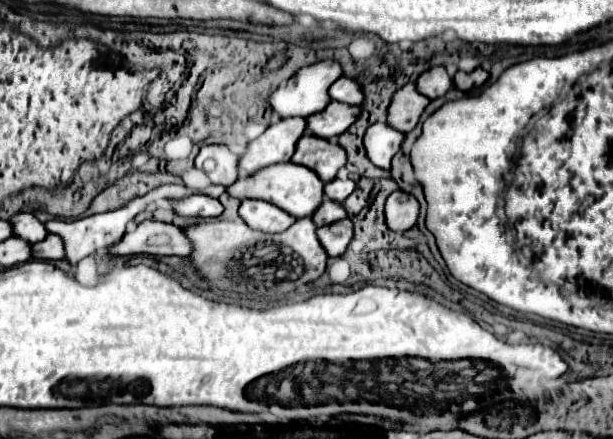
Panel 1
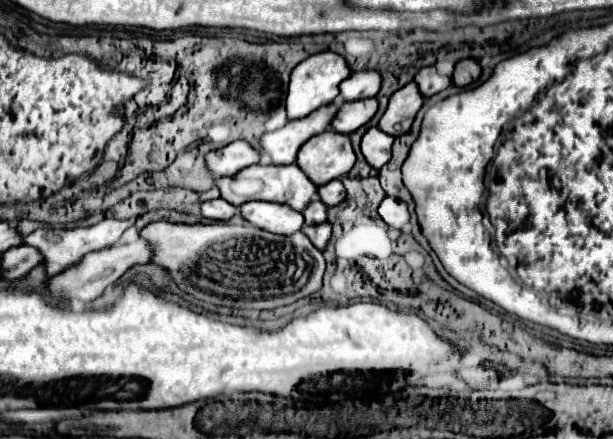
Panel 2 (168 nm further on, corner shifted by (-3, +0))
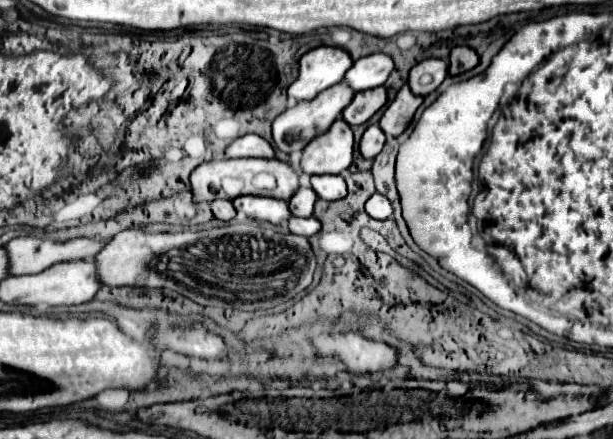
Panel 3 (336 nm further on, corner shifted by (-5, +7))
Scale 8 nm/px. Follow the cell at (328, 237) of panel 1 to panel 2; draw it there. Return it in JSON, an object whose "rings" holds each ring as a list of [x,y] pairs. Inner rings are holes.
{"rings":[[[323,222],[323,224],[317,224],[317,226],[303,226],[301,228],[305,232],[305,236],[313,242],[315,248],[323,250],[329,242],[329,236],[331,236],[331,226],[329,222]]]}

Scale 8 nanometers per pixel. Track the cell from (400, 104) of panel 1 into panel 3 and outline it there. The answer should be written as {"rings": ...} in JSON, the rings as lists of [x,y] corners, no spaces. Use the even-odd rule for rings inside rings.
{"rings":[[[407,83],[399,89],[397,97],[393,99],[393,103],[385,109],[381,121],[379,121],[379,127],[383,129],[385,135],[393,135],[397,137],[399,133],[405,131],[405,127],[411,123],[417,107],[423,103],[423,97],[415,95]]]}

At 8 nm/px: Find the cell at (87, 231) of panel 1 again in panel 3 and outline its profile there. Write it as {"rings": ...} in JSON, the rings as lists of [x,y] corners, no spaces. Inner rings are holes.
{"rings":[[[17,237],[5,247],[11,259],[11,275],[41,273],[43,269],[73,259],[95,257],[109,239],[95,241],[91,237],[75,237],[67,241],[51,241],[39,237]]]}

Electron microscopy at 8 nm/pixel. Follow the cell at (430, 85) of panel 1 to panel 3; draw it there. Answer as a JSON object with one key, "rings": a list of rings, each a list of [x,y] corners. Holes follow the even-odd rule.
{"rings":[[[423,59],[421,63],[417,63],[413,69],[411,69],[411,73],[409,73],[409,87],[411,87],[411,91],[415,91],[415,95],[427,95],[427,93],[431,93],[431,91],[435,91],[441,83],[443,83],[443,79],[447,77],[447,63],[445,61],[441,61],[441,59]],[[423,75],[431,75],[431,83],[427,83],[427,85],[423,85],[421,83],[421,77]]]}

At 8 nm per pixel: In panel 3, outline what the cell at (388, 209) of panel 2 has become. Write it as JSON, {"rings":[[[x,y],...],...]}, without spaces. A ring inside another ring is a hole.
{"rings":[[[375,193],[367,203],[365,203],[365,211],[373,217],[373,219],[389,219],[393,215],[393,207],[391,201],[385,195]]]}

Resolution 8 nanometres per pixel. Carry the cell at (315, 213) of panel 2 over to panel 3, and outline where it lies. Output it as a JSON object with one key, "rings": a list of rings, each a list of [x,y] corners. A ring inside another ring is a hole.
{"rings":[[[301,187],[301,189],[295,193],[295,197],[291,197],[289,209],[291,209],[291,213],[297,215],[297,217],[311,217],[311,215],[313,215],[315,201],[317,201],[315,191],[313,191],[311,187],[309,187],[309,189]]]}

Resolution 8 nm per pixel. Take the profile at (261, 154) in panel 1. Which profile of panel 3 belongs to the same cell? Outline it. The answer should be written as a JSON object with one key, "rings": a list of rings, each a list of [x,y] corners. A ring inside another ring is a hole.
{"rings":[[[343,81],[339,83],[339,87],[331,87],[331,91],[323,91],[323,95],[319,95],[319,99],[311,99],[311,103],[297,103],[295,107],[287,109],[285,113],[281,113],[275,121],[273,121],[273,141],[275,145],[285,151],[291,153],[299,141],[301,141],[301,149],[317,135],[325,133],[331,123],[339,117],[339,113],[351,103],[355,93],[351,93],[351,87]]]}

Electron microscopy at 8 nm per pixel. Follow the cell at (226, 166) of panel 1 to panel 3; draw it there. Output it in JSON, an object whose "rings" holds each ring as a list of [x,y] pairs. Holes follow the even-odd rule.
{"rings":[[[243,135],[225,149],[227,159],[235,157],[275,157],[273,147],[259,135]]]}

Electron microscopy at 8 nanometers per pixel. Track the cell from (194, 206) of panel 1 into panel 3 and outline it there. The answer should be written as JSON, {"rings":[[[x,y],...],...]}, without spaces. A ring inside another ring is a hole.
{"rings":[[[215,199],[211,203],[211,211],[217,219],[221,221],[231,221],[235,217],[235,207],[231,201],[225,201],[225,199]]]}

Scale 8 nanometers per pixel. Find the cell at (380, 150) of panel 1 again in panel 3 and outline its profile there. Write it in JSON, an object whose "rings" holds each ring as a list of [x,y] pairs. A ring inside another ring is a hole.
{"rings":[[[369,125],[361,137],[361,155],[365,159],[375,159],[375,155],[379,155],[379,151],[385,145],[385,133],[381,131],[379,125]]]}

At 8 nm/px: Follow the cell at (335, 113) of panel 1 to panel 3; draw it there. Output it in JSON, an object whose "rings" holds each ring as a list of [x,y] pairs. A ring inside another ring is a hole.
{"rings":[[[375,87],[375,89],[367,89],[367,91],[359,91],[355,93],[353,101],[343,109],[343,119],[349,125],[361,125],[365,121],[369,121],[387,101],[387,91],[385,87]]]}

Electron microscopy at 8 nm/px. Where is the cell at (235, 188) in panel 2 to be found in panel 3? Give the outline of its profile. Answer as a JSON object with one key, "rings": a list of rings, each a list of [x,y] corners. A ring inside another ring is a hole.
{"rings":[[[221,159],[221,161],[209,161],[201,163],[191,173],[191,187],[197,201],[213,201],[213,199],[229,199],[241,195],[265,195],[265,197],[277,197],[283,201],[289,201],[295,191],[299,189],[299,175],[297,171],[279,159]]]}

